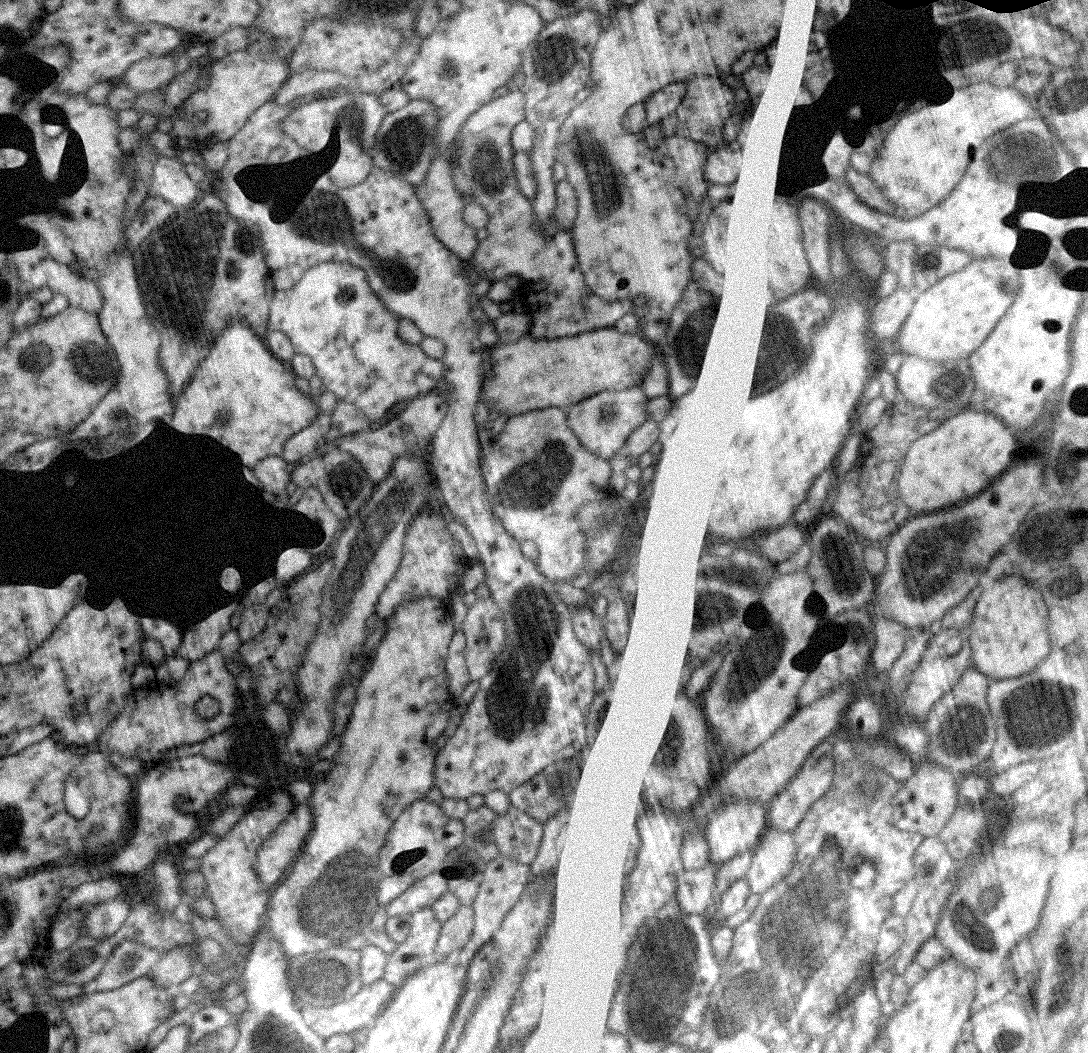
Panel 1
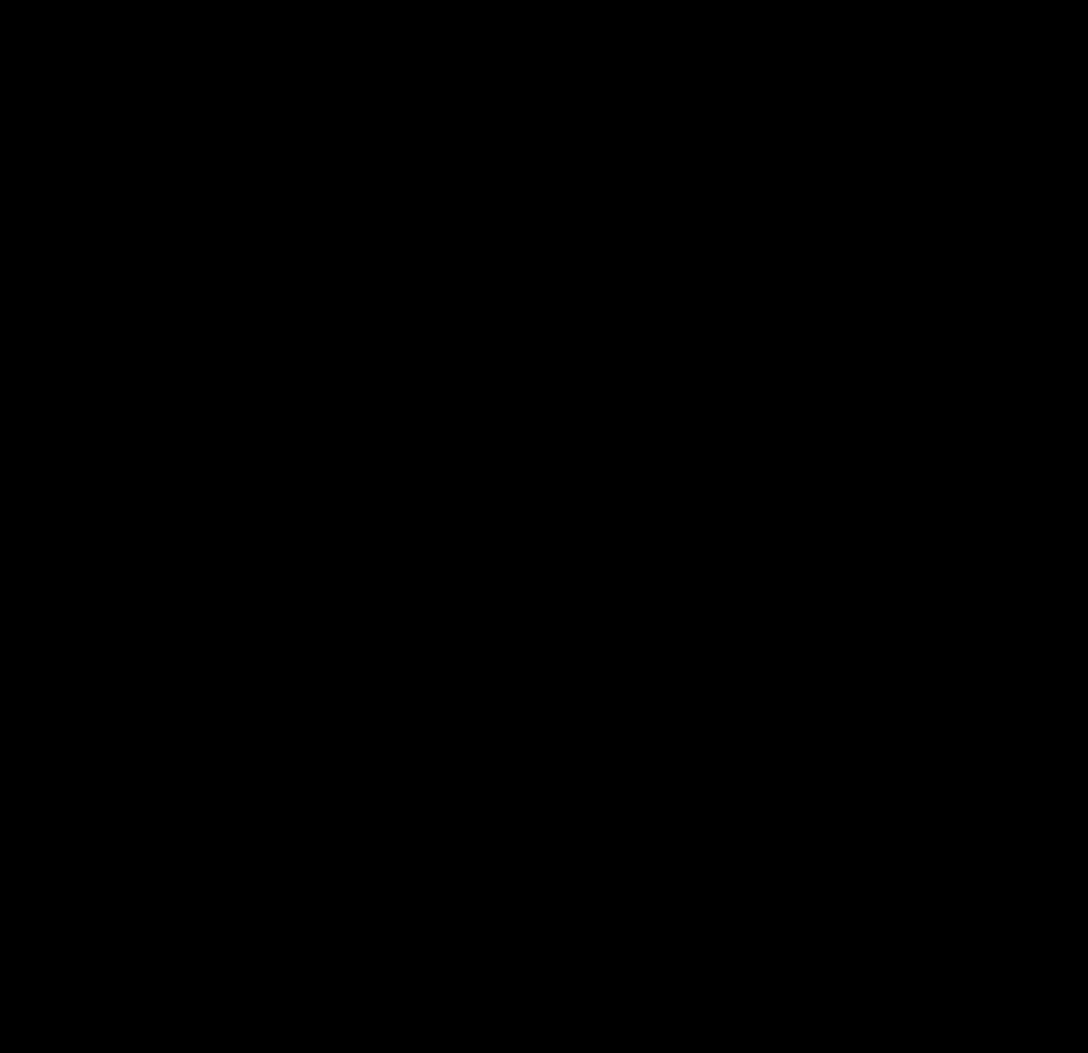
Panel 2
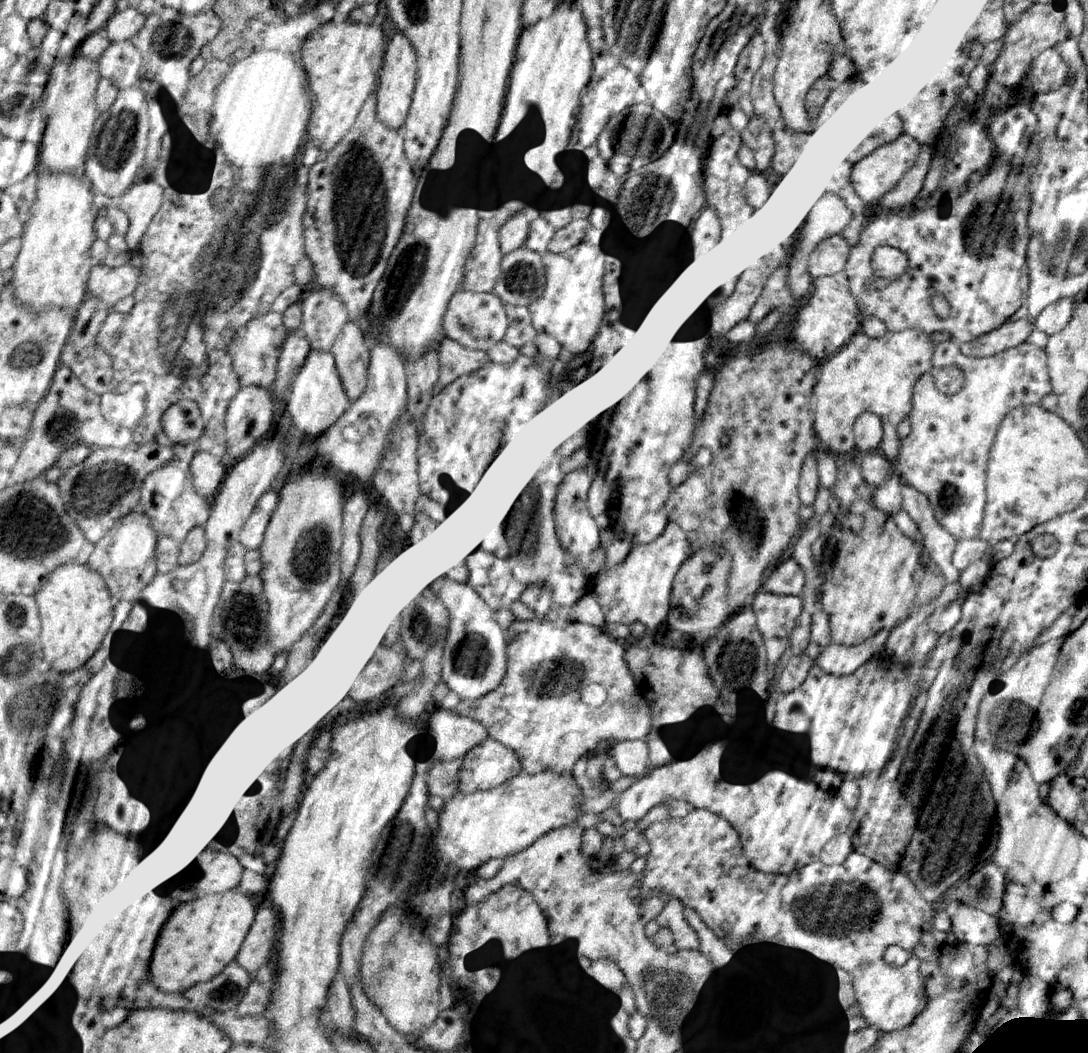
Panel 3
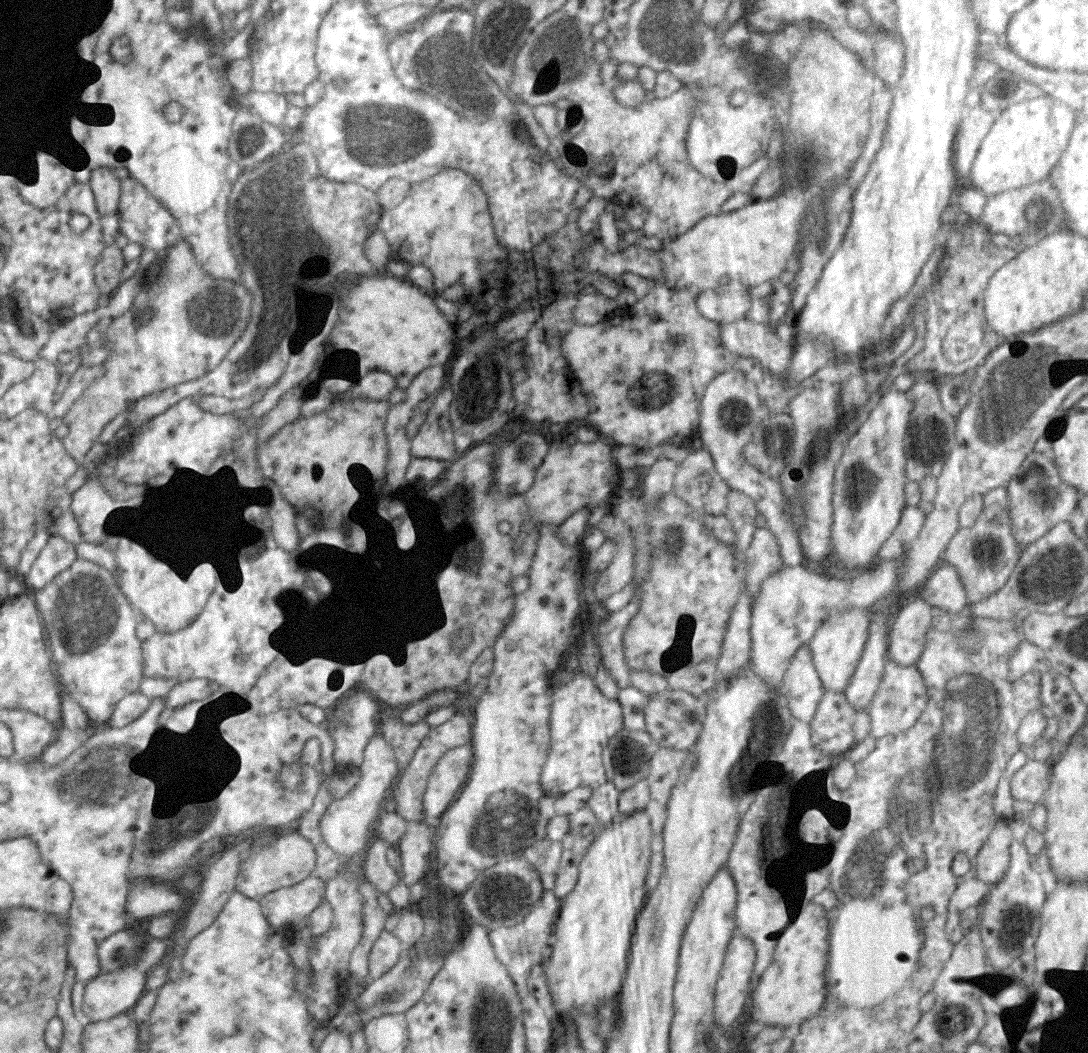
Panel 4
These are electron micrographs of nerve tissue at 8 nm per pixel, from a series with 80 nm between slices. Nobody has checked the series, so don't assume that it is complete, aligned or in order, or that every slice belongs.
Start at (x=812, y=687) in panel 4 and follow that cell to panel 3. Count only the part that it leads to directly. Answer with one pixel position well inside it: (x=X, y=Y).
(x=350, y=349)

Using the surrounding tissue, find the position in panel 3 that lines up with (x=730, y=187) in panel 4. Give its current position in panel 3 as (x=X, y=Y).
(x=497, y=884)

